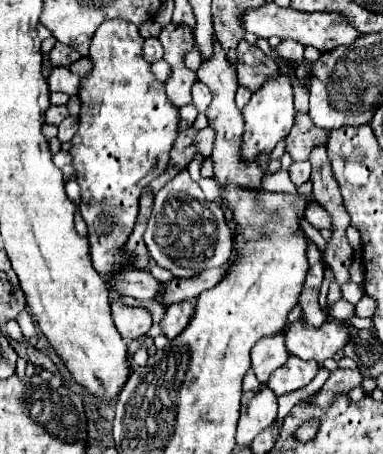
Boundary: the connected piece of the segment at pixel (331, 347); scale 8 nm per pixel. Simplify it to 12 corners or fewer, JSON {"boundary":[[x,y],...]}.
{"boundary":[[297,319],[285,329],[287,351],[323,365],[347,339],[341,323],[317,329]]}

